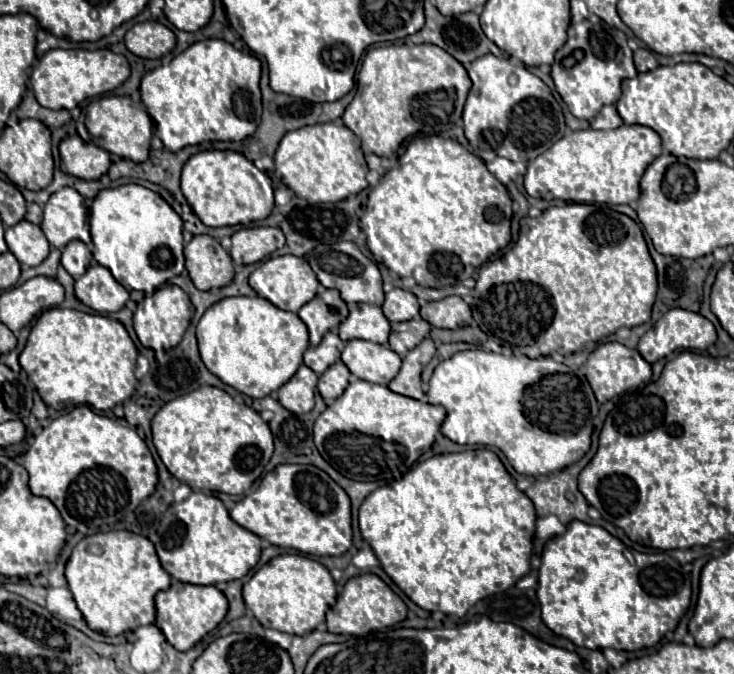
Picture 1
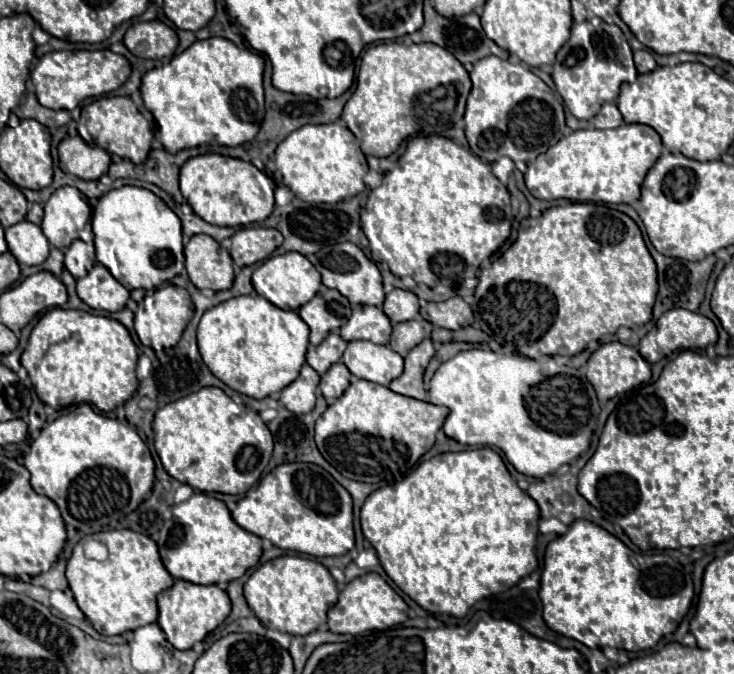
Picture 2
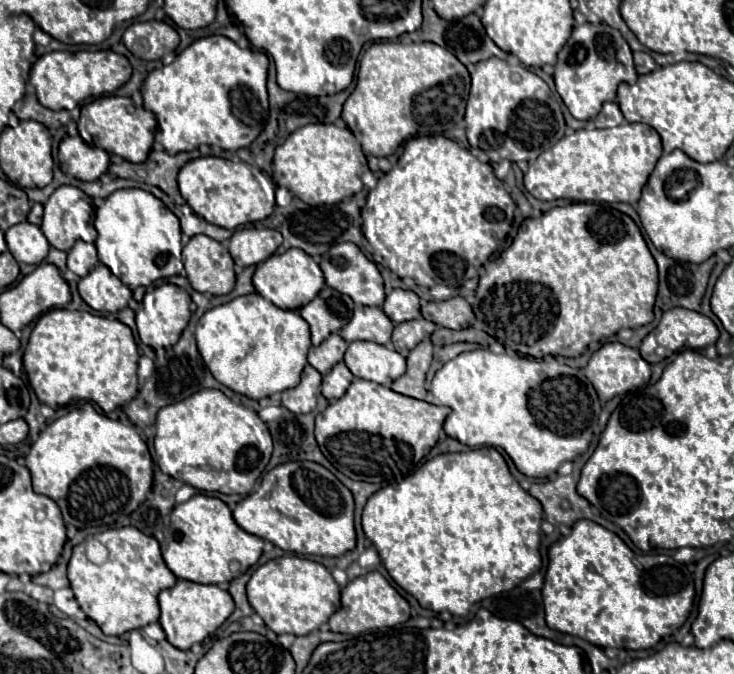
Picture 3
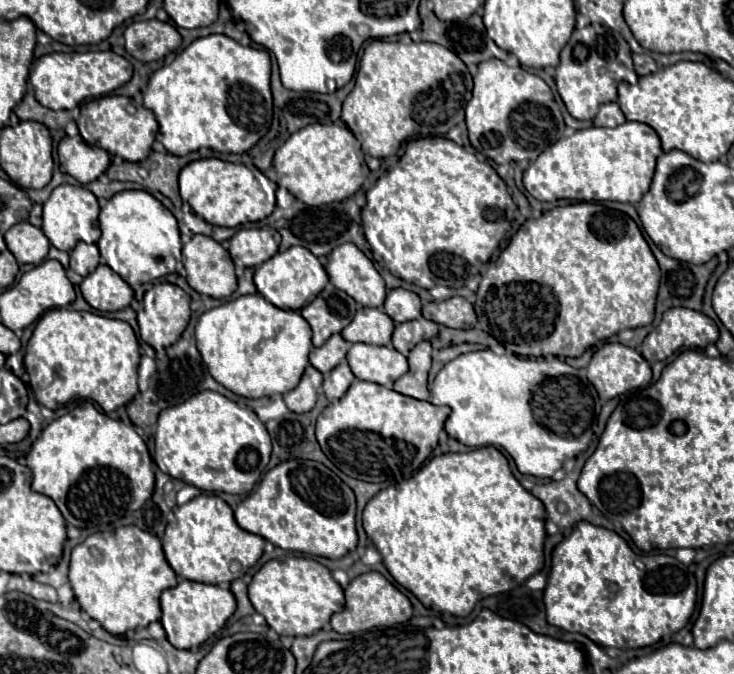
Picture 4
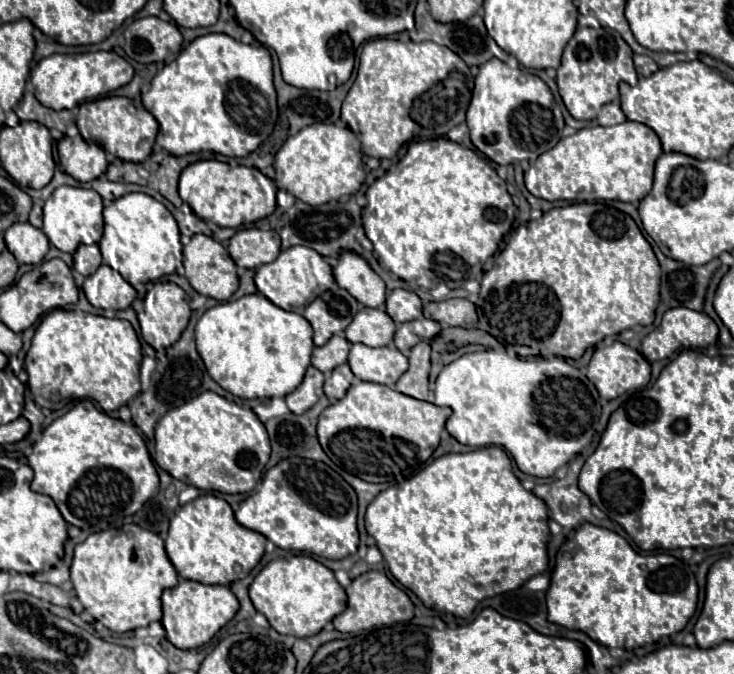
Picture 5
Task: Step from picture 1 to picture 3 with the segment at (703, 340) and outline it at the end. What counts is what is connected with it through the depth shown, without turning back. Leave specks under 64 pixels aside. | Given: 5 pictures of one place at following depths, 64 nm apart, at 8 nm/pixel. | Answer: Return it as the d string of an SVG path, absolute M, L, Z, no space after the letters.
M672 308L672 310L662 314L658 326L642 340L638 350L642 352L642 358L646 362L656 364L656 362L662 362L670 354L674 354L678 350L684 350L684 348L704 350L706 346L714 344L716 340L718 340L718 328L708 316L704 316L700 312L694 312L694 310L686 310L686 308Z

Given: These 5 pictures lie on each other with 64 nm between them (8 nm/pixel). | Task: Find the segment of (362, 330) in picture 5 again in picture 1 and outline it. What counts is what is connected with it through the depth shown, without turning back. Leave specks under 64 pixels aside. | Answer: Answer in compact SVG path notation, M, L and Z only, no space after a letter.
M356 304L350 308L348 318L338 326L342 340L362 338L378 344L386 344L390 334L390 322L382 316L382 310L374 304Z

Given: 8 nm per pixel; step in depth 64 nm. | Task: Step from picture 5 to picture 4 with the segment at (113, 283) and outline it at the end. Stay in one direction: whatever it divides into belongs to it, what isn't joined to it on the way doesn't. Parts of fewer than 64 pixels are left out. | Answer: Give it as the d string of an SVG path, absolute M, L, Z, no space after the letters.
M100 264L92 274L88 274L82 280L80 292L84 300L94 310L100 310L100 312L122 310L134 298L134 290L106 264Z

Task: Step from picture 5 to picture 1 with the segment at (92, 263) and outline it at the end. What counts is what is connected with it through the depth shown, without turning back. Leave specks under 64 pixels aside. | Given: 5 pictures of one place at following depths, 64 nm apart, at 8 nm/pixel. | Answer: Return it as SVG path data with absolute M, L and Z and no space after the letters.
M72 240L62 248L62 266L66 268L66 272L70 272L70 276L80 278L90 266L90 262L92 262L90 250L80 240Z

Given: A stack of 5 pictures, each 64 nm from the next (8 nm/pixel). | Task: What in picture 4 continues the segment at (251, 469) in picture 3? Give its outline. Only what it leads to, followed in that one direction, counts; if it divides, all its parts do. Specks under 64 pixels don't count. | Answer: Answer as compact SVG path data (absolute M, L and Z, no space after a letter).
M212 390L198 392L178 406L164 408L158 416L154 462L164 474L206 492L248 494L262 478L270 452L268 430L254 410L240 408Z

